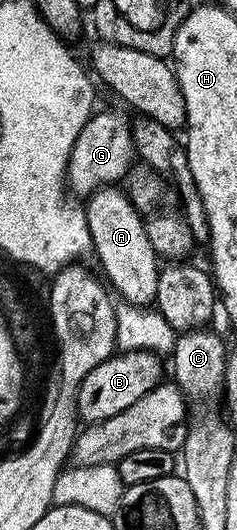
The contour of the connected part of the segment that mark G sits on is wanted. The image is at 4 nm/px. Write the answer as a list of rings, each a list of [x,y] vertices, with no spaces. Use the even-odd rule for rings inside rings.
[[[95,111],[90,121],[80,130],[66,167],[66,182],[71,193],[78,198],[89,198],[100,188],[122,182],[135,167],[136,151],[131,121],[118,112]]]

